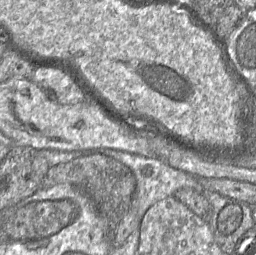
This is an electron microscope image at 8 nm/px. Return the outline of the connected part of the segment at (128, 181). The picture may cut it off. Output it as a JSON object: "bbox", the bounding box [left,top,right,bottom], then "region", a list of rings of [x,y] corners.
{"bbox":[41,153,137,226],"region":[[[101,153],[86,154],[69,162],[50,166],[41,187],[49,188],[57,184],[70,184],[81,190],[90,198],[105,222],[115,226],[132,209],[133,195],[137,187],[136,177],[130,168]]]}

